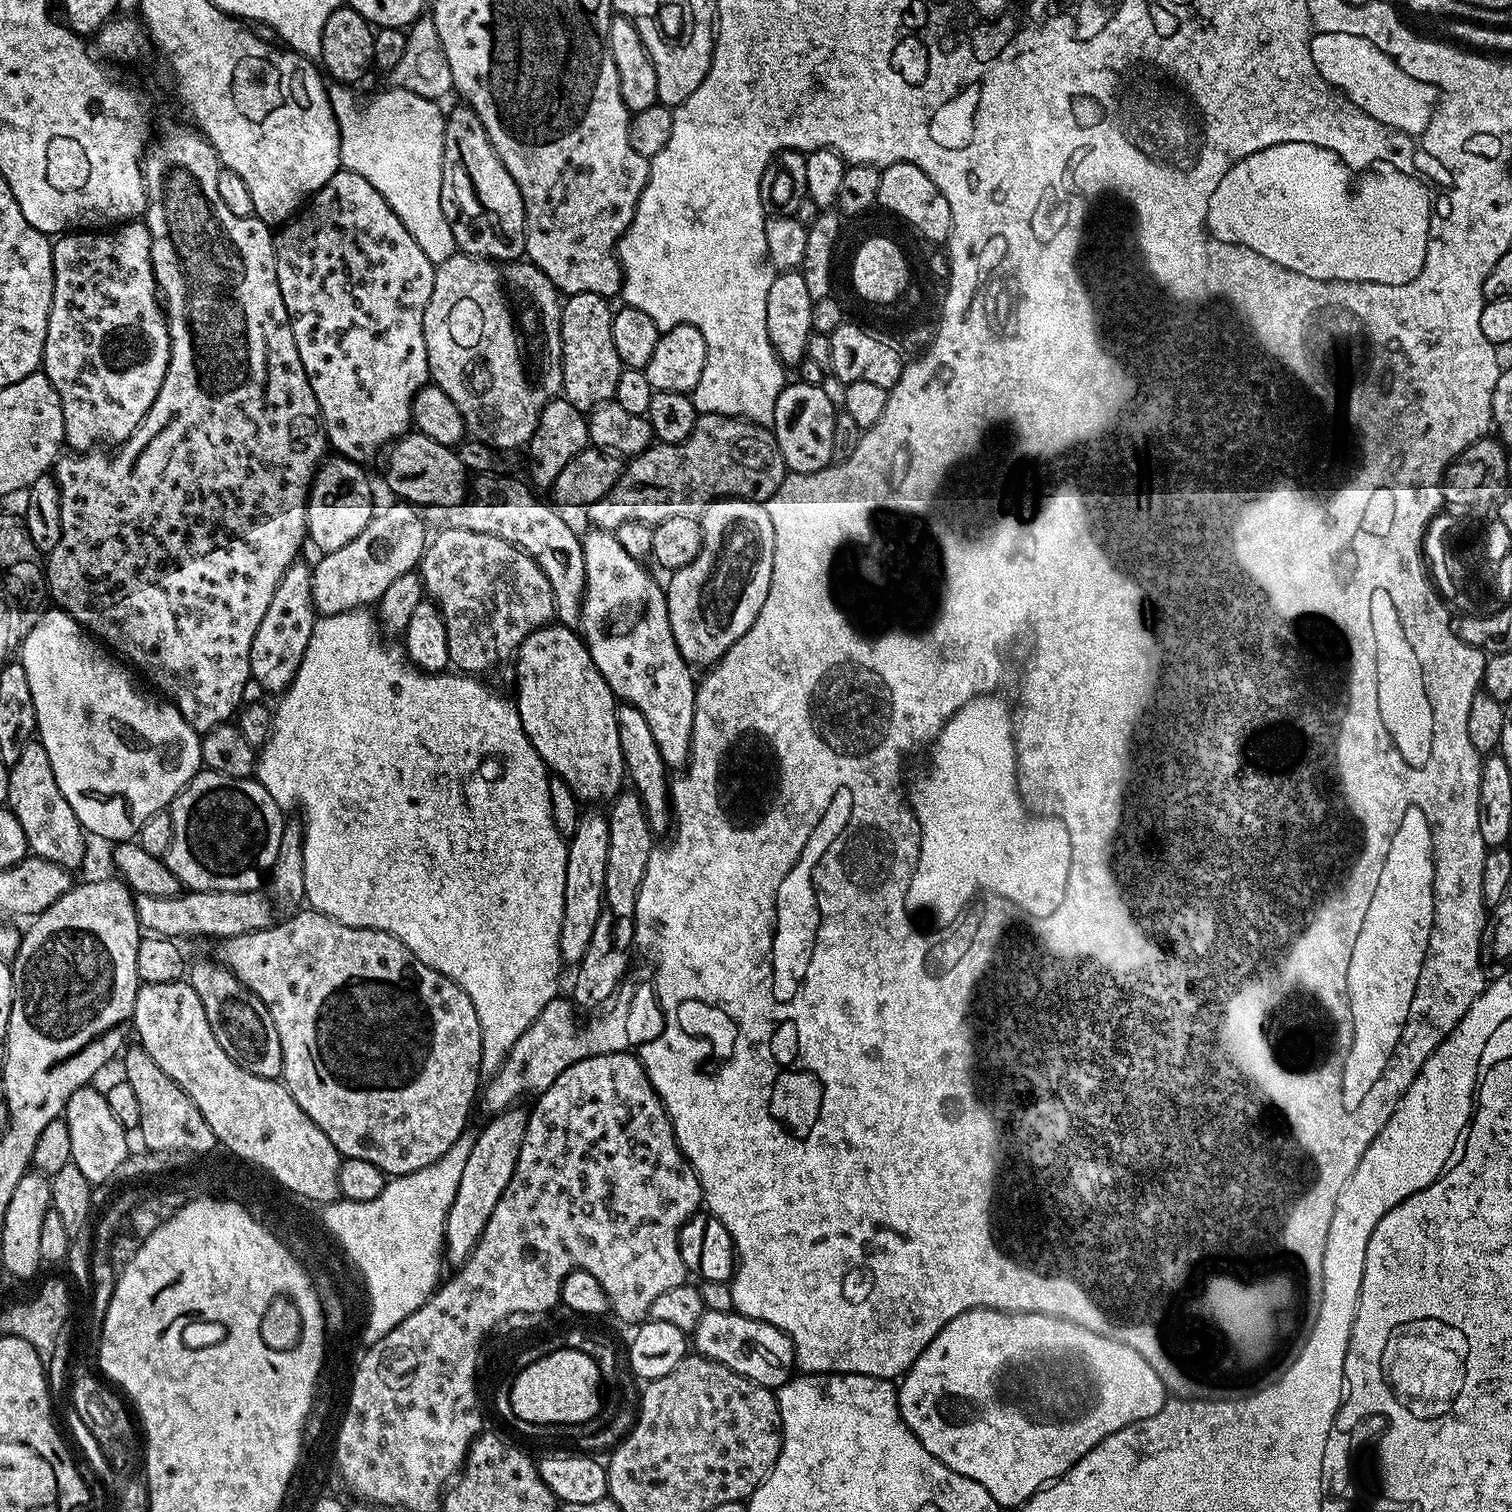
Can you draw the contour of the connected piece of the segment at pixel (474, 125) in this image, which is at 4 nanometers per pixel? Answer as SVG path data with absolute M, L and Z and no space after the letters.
M459 106L447 113L444 122L444 134L450 134L454 142L458 142L458 152L464 174L470 182L470 192L476 202L476 214L460 214L464 216L464 230L456 230L454 242L463 255L476 256L479 260L495 260L497 262L516 262L525 255L524 251L524 203L522 194L510 178L506 166L494 154L494 146L482 126L474 110L467 106Z

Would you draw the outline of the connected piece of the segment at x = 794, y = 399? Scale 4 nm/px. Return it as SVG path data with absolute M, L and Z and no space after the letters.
M785 383L784 389L778 394L778 402L774 402L774 418L770 427L776 435L778 450L789 473L823 472L832 464L830 452L833 449L834 424L838 408L837 405L832 405L827 387L795 383Z

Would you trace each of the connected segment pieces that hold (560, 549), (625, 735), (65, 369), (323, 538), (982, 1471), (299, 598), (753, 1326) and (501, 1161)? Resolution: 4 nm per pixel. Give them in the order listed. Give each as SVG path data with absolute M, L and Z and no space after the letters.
M482 474L475 480L474 496L446 507L427 505L422 512L425 523L435 529L464 529L474 533L494 534L503 541L508 541L534 558L539 568L546 574L550 582L555 617L565 627L577 629L580 625L580 601L583 599L583 587L586 583L584 575L584 547L581 537L572 530L553 505L540 502L533 494L533 489L516 478L498 478L495 474Z
M621 703L616 709L616 717L618 718L618 742L622 746L627 779L641 798L645 816L653 833L660 834L664 831L667 833L674 824L670 769L658 750L658 742L654 742L654 734L650 734L650 725L646 723L642 710L638 710L632 704Z
M132 220L105 232L80 230L65 233L53 243L54 290L50 318L46 326L42 371L58 390L64 419L64 444L72 450L92 450L97 446L119 446L134 434L150 410L166 378L172 347L168 318L158 295L152 269L147 225Z
M336 454L333 457L333 460L325 459L315 469L308 490L307 539L320 554L342 550L346 542L354 542L354 538L366 530L374 515L372 488L368 485L367 474L360 469L363 467L346 456Z
M975 1308L969 1312L958 1314L932 1341L911 1368L904 1373L898 1384L898 1399L900 1401L900 1413L906 1422L906 1426L950 1470L978 1482L978 1486L984 1488L994 1502L998 1502L1006 1510L1015 1509L1021 1504L1027 1503L1030 1494L1034 1494L1042 1485L1059 1481L1060 1477L1073 1468L1084 1455L1102 1438L1110 1438L1118 1430L1130 1426L1134 1422L1142 1422L1142 1418L1150 1418L1158 1414L1166 1403L1166 1389L1162 1378L1154 1374L1154 1368L1142 1354L1136 1350L1130 1350L1117 1340L1106 1338L1102 1334L1094 1334L1094 1330L1086 1330L1069 1320L1063 1320L1060 1316L1047 1316L1041 1312L999 1312L997 1308Z
M303 562L292 564L278 582L270 598L270 606L266 606L266 618L262 618L258 634L254 634L254 642L250 646L252 680L268 692L283 694L294 674L298 674L298 666L302 666L302 654L306 654L317 619L318 613L312 604L312 568Z
M706 1310L702 1318L698 1318L698 1326L690 1333L690 1340L699 1355L714 1362L722 1362L722 1366L734 1370L748 1380L753 1380L763 1388L779 1390L785 1387L796 1362L796 1351L792 1339L787 1334L761 1320L746 1318L735 1310Z
M520 1106L495 1113L489 1120L492 1121L481 1132L475 1133L476 1141L470 1150L470 1158L466 1158L462 1179L458 1181L458 1194L454 1194L454 1202L446 1218L444 1255L447 1263L449 1265L452 1263L452 1266L463 1264L474 1250L476 1243L480 1241L486 1222L490 1222L490 1214L494 1214L494 1206L498 1206L502 1198L502 1190L506 1190L514 1174L514 1166L518 1166L522 1138L526 1138L528 1112L520 1109Z

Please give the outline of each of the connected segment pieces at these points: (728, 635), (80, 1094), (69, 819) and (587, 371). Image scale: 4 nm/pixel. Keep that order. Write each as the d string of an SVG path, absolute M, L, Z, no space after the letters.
M717 498L707 505L698 516L702 542L700 550L686 566L675 569L666 580L668 617L674 642L689 666L715 665L754 626L766 594L770 594L770 574L774 570L774 522L770 522L767 507L759 500L743 498Z
M85 1086L70 1094L68 1105L64 1107L62 1118L70 1130L70 1161L82 1174L86 1174L93 1186L100 1186L112 1180L122 1162L130 1155L129 1133L120 1125L118 1118L110 1114L110 1102L106 1102L104 1092L96 1086Z
M39 742L23 745L22 758L8 769L7 807L22 825L31 855L61 864L69 870L76 870L83 862L86 833L74 810L70 810L70 802L62 798L62 790L58 790L58 782L54 782L54 770L50 770L50 758Z
M583 292L568 296L560 309L560 357L562 358L563 399L588 414L599 404L607 404L618 390L622 365L614 350L613 305L605 297Z

